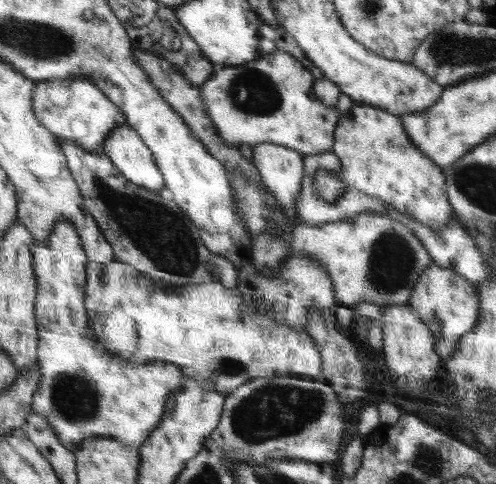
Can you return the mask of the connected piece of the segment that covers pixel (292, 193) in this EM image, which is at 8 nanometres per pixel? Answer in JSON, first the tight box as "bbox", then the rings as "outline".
{"bbox":[253,142,304,215],"outline":[[[262,142],[254,145],[253,158],[264,186],[280,201],[287,215],[295,215],[296,197],[304,176],[303,155],[287,146]]]}

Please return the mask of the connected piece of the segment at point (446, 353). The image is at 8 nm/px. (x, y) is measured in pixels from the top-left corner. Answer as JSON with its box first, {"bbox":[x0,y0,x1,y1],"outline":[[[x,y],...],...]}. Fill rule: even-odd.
{"bbox":[408,262,480,360],"outline":[[[434,262],[422,270],[417,278],[408,304],[420,320],[430,320],[430,326],[438,326],[440,340],[434,341],[434,350],[443,360],[456,352],[460,338],[474,330],[479,318],[480,297],[477,287],[454,270],[442,268]]]}

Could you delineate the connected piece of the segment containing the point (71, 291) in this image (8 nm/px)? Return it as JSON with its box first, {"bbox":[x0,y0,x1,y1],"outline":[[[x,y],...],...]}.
{"bbox":[32,221,183,451],"outline":[[[62,221],[57,224],[48,240],[32,246],[34,275],[36,275],[36,313],[38,333],[37,362],[40,378],[32,407],[55,430],[54,434],[69,451],[80,449],[88,438],[116,439],[124,446],[140,448],[160,423],[168,395],[182,389],[183,374],[178,366],[164,361],[138,364],[112,354],[92,330],[86,307],[87,253],[83,239],[74,223]]]}

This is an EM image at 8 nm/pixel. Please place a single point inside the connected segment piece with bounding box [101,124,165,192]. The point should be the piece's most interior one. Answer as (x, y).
(126, 148)

